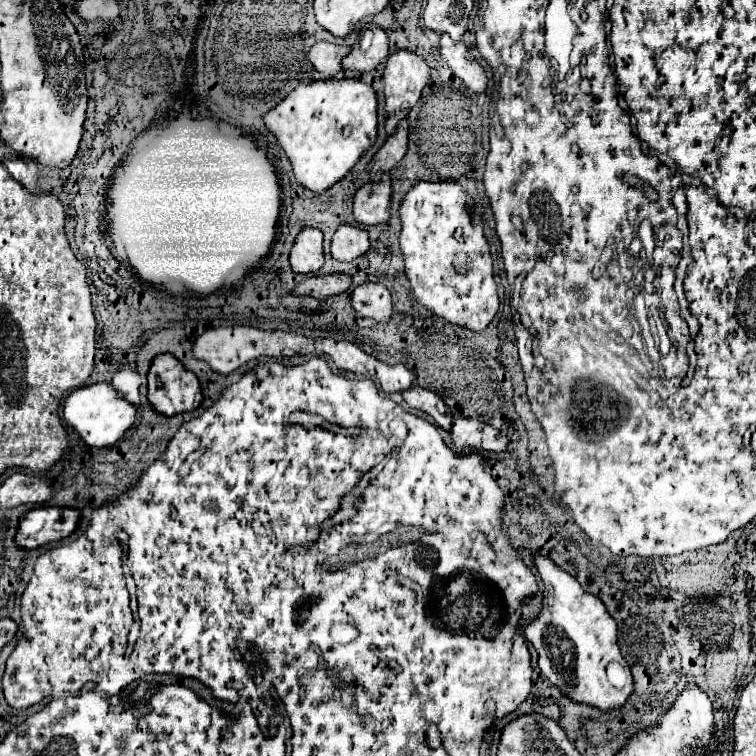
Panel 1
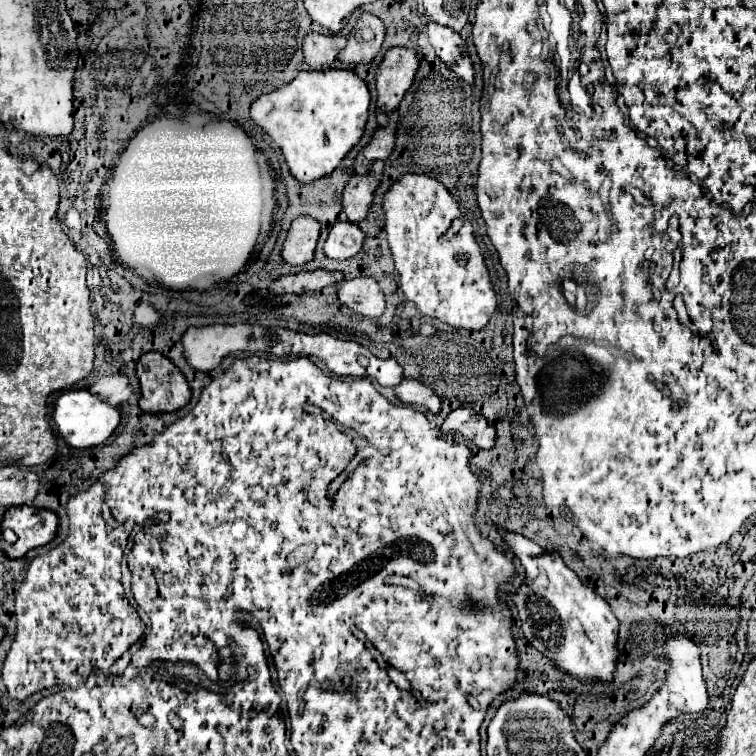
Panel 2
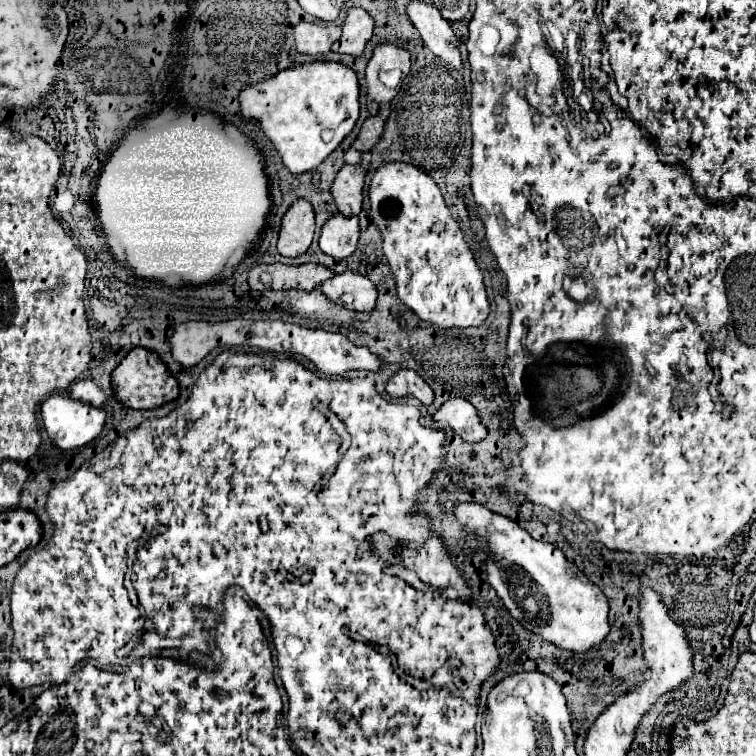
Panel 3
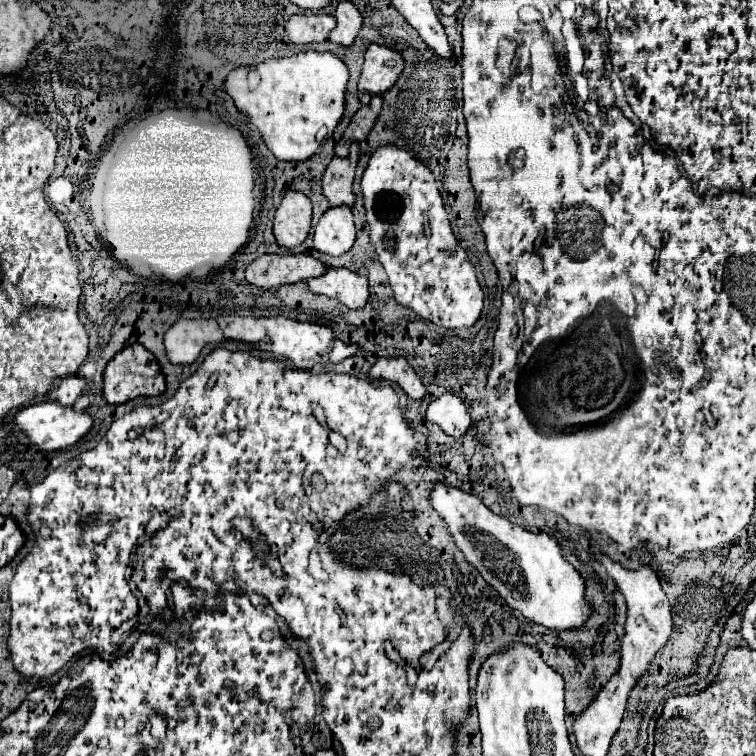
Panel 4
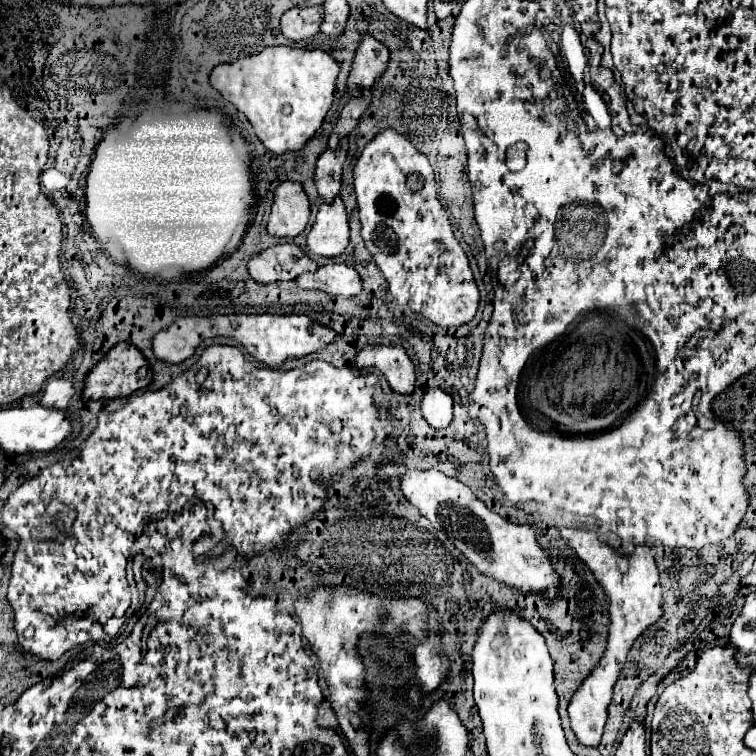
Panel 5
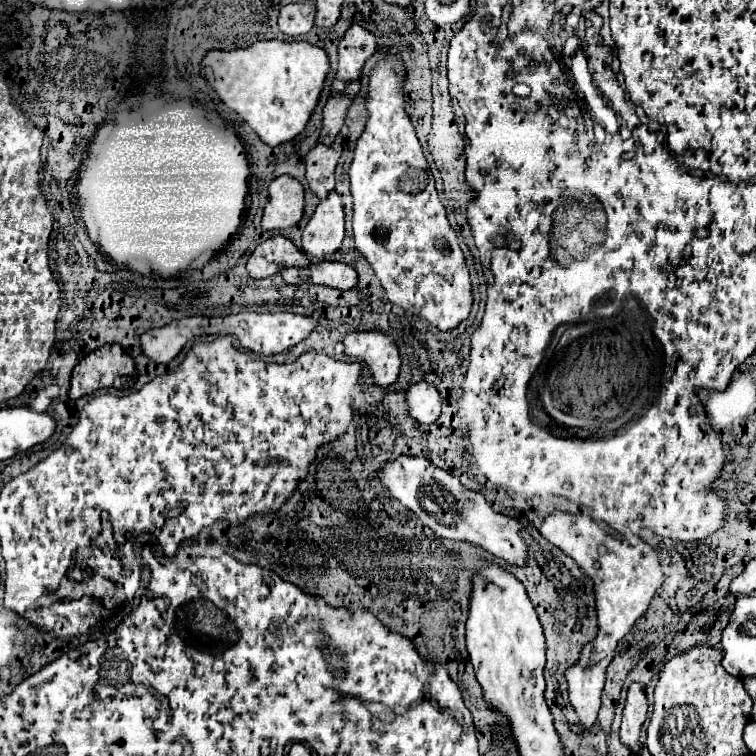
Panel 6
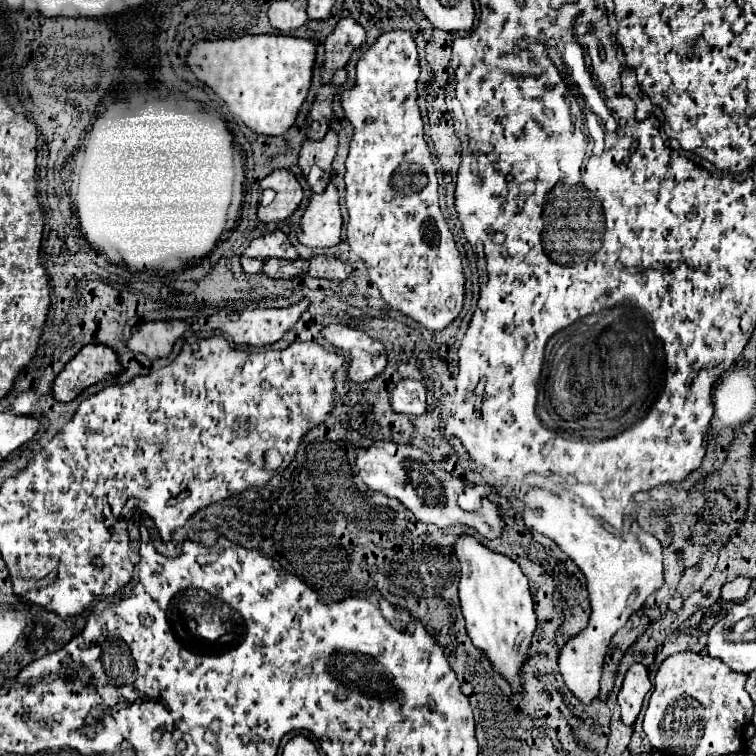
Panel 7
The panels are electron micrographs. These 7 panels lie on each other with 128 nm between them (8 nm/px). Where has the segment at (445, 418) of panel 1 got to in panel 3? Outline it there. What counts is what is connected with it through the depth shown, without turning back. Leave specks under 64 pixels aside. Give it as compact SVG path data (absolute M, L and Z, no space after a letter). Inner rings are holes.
M400 370L400 372L396 372L386 384L386 392L390 396L394 396L394 398L414 396L426 406L430 406L434 402L432 388L414 370Z

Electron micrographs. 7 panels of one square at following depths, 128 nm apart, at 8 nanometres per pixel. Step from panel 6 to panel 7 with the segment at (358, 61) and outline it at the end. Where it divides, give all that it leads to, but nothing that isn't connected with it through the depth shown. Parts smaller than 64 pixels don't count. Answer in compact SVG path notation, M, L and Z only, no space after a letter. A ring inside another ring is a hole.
M342 18L334 28L332 36L326 40L326 64L322 68L322 82L330 84L338 68L344 68L350 60L350 54L366 42L364 28L352 18Z

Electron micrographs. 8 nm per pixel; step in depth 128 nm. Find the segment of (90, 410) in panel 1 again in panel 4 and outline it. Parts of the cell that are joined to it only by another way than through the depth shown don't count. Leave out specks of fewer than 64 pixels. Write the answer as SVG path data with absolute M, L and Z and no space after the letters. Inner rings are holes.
M46 400L34 406L28 406L16 414L16 426L30 438L32 444L36 444L42 450L62 450L68 446L74 446L94 424L92 416L88 412L76 412L70 406L62 406L54 400Z

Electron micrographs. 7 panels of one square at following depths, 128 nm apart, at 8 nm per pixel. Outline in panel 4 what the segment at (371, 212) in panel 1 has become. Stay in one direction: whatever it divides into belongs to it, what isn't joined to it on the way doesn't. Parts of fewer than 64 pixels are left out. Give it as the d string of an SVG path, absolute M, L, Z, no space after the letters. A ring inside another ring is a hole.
M356 144L350 148L348 158L334 158L322 178L322 188L324 196L332 206L354 206L354 174L356 174L356 164L360 158L360 150Z

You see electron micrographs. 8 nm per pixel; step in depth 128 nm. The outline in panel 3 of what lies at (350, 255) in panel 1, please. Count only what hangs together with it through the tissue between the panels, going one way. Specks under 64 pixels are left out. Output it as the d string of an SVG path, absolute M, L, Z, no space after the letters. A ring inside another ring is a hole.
M342 214L332 216L320 234L320 250L328 256L332 256L334 260L342 260L348 258L358 244L358 236L360 236L360 228L358 228L358 218L346 218Z

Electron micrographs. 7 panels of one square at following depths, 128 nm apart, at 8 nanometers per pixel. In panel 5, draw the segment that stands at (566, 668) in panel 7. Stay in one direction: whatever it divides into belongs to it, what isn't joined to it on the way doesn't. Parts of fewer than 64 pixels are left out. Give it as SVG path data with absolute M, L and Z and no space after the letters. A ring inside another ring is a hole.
M562 528L562 538L568 540L568 544L576 550L578 558L588 564L596 580L600 580L608 600L610 600L610 636L608 636L608 648L604 654L604 660L598 668L592 670L592 674L582 682L582 686L574 692L568 714L570 714L570 726L584 746L600 746L602 730L608 720L608 706L612 702L612 690L616 680L620 678L624 670L626 656L632 648L632 644L654 624L662 618L662 586L658 580L658 568L654 562L654 556L648 546L638 546L636 552L630 556L616 554L614 548L602 544L594 532L576 530L576 528Z

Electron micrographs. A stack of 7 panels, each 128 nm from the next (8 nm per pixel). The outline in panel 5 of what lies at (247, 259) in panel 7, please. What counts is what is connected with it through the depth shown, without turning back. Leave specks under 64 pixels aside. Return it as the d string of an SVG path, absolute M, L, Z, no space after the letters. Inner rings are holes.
M296 244L272 246L248 262L252 280L272 284L280 280L296 280L302 272L316 272L318 264L308 258Z

